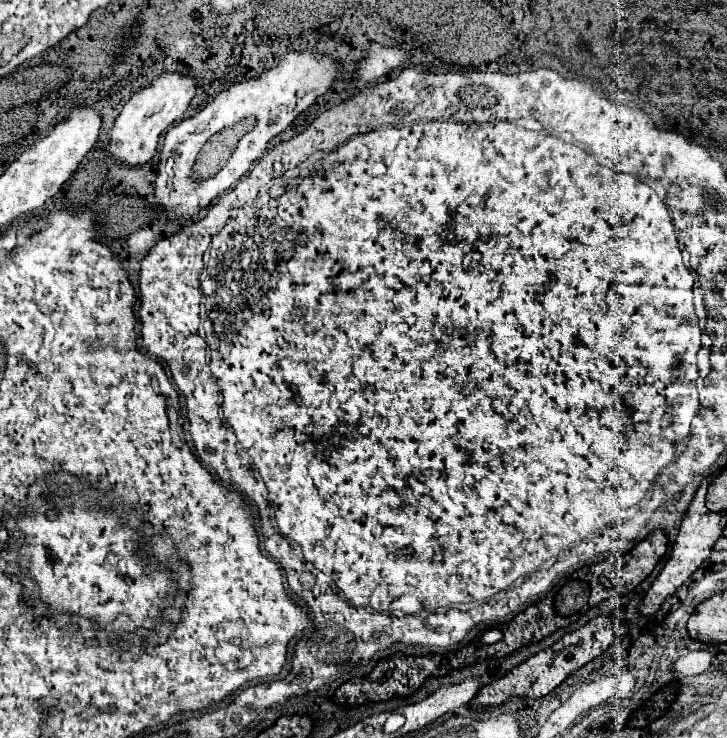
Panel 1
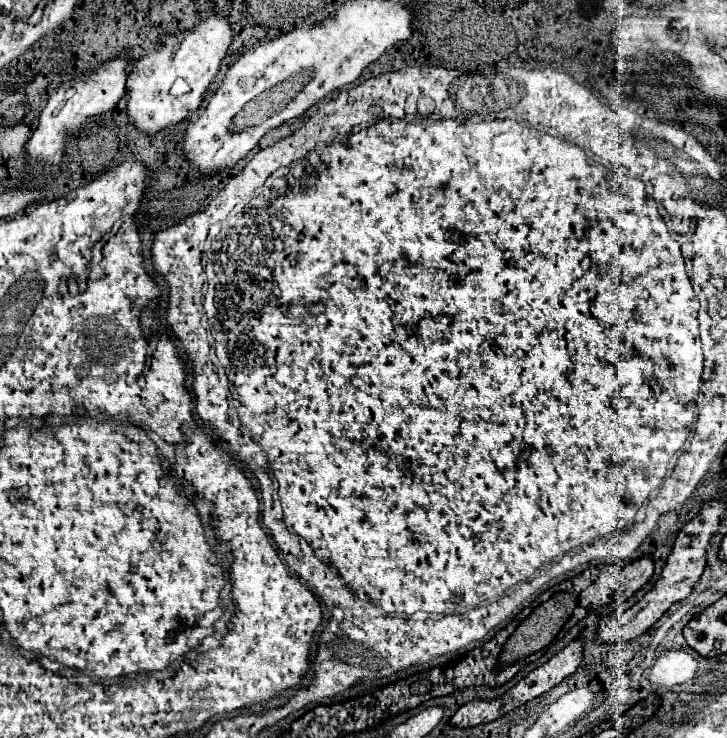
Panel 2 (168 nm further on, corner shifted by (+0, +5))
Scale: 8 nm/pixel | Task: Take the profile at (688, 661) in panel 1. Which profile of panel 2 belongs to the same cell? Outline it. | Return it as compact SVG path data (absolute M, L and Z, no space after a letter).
M684 650L664 652L652 666L648 680L658 686L672 688L694 678L698 662Z

